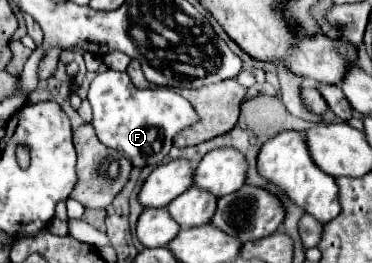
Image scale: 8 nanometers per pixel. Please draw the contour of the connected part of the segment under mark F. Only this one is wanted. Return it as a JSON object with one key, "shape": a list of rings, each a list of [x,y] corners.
{"shape":[[[106,70],[98,72],[88,90],[88,102],[92,104],[92,126],[96,136],[110,148],[124,154],[134,166],[160,164],[178,132],[198,122],[194,106],[172,88],[136,88],[126,72]]]}

